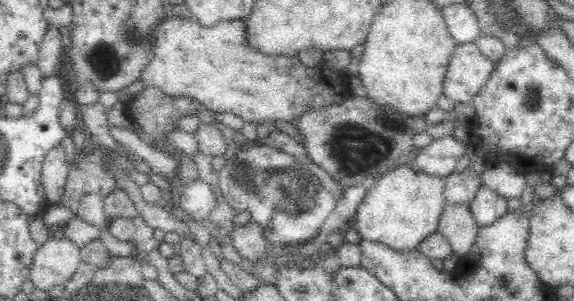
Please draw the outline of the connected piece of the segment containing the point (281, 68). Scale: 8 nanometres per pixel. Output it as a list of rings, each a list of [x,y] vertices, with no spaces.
[[[166,16],[152,30],[152,58],[144,66],[139,81],[146,87],[156,87],[171,97],[190,97],[201,102],[213,115],[222,112],[237,114],[244,122],[290,122],[296,120],[308,108],[316,106],[338,105],[350,96],[347,80],[350,76],[347,70],[330,72],[324,64],[317,67],[306,67],[298,56],[264,55],[252,49],[246,43],[244,19],[220,21],[211,27],[202,26],[191,16]]]

